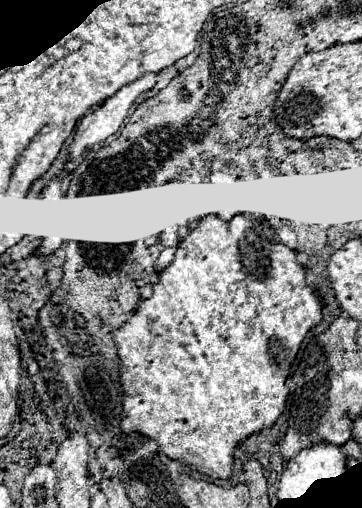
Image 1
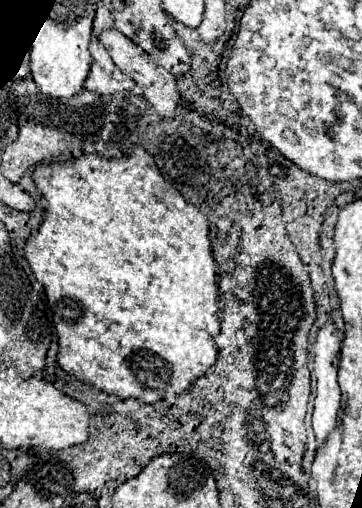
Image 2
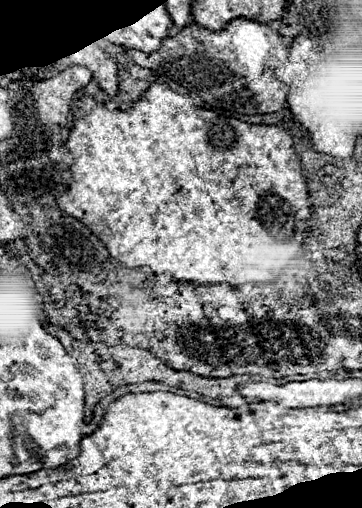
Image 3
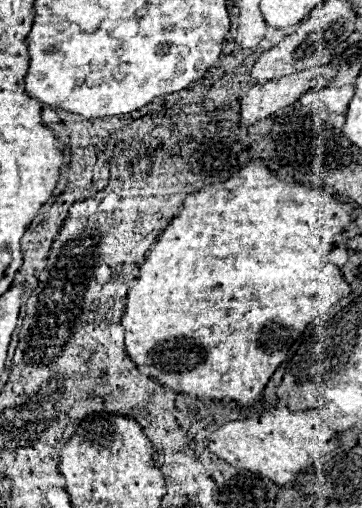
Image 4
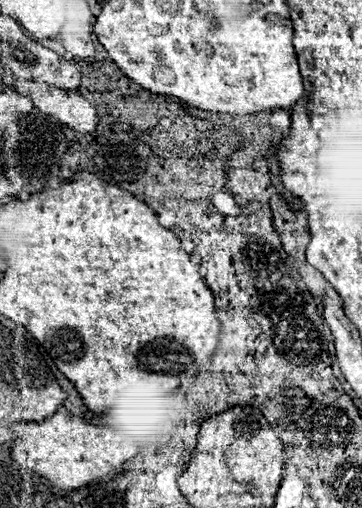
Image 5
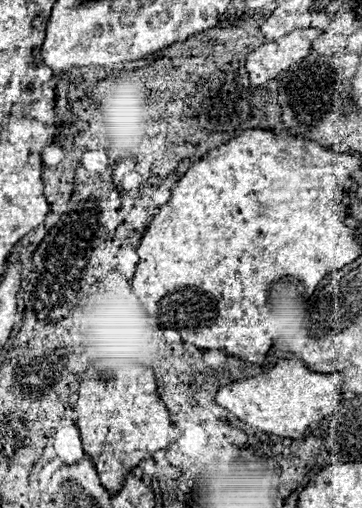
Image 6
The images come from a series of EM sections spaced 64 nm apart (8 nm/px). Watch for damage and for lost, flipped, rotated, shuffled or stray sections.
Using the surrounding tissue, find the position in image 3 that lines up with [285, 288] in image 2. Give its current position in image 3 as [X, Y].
[190, 346]

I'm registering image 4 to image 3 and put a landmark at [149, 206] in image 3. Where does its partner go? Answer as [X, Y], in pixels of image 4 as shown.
[236, 242]

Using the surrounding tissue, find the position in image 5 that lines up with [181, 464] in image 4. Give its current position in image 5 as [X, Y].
[163, 467]

